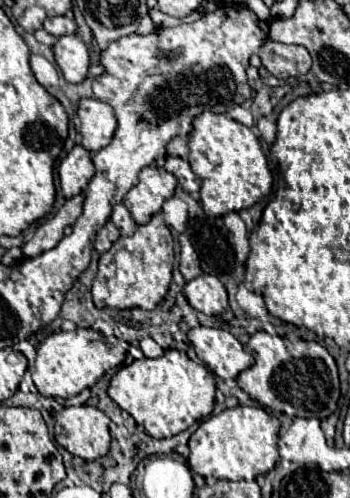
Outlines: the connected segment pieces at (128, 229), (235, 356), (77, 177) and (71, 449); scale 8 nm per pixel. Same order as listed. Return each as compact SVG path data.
M118 203L118 205L112 209L112 221L114 221L114 225L118 227L118 231L120 231L122 235L132 235L132 233L136 231L136 223L134 223L134 219L132 219L132 215L130 215L130 211L126 209L124 203Z
M194 327L188 339L196 355L222 379L236 379L244 369L254 365L254 357L244 351L242 343L224 329Z
M76 145L68 153L68 157L62 159L62 163L58 167L58 175L60 175L60 187L66 195L66 199L84 191L94 175L90 151L86 151L82 145Z
M64 407L56 415L54 437L68 453L94 461L104 457L110 447L110 419L96 407Z

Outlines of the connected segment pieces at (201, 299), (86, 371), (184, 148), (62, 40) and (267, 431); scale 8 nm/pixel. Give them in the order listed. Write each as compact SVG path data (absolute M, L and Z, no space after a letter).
M202 273L184 285L188 303L204 315L220 315L228 309L228 295L222 281L214 275Z
M74 329L48 335L36 351L36 361L28 369L36 389L46 397L72 397L82 389L92 387L108 369L122 364L128 353L129 344L115 336L104 337L94 329Z
M174 137L166 145L168 155L178 155L178 157L188 157L188 139L186 137Z
M64 35L58 37L52 49L64 79L70 83L82 83L86 79L90 65L90 57L84 41L78 35Z
M232 407L220 415L210 415L190 437L188 465L202 477L252 481L262 473L276 467L278 461L278 429L280 421L266 413L262 407Z

